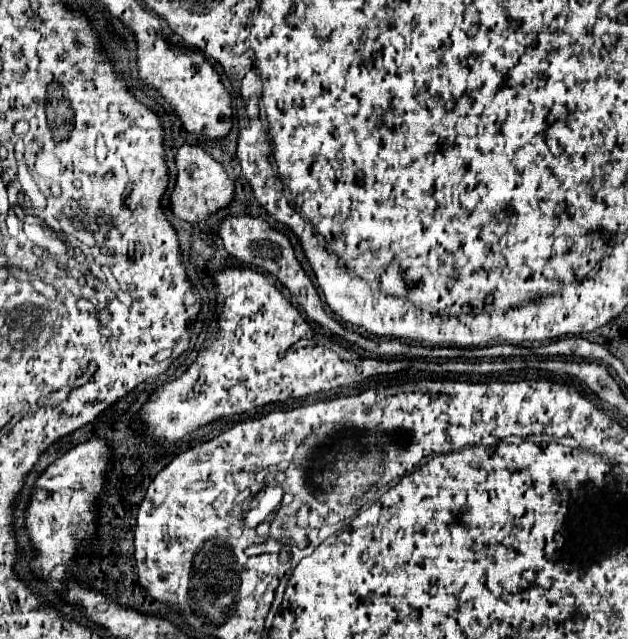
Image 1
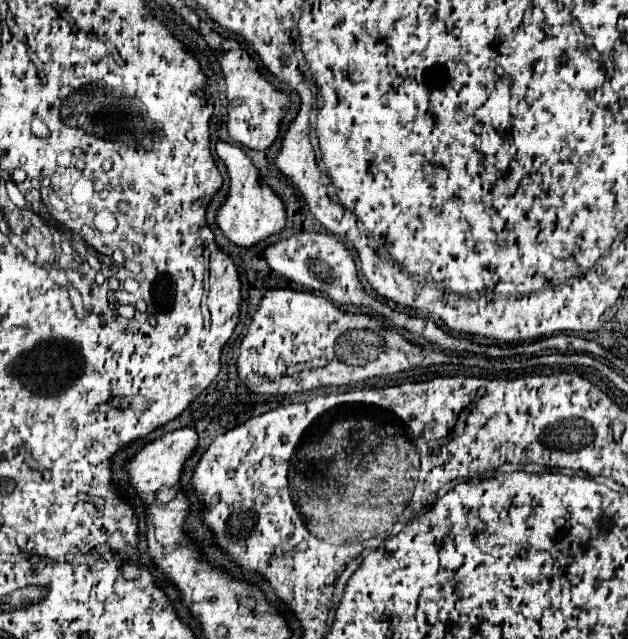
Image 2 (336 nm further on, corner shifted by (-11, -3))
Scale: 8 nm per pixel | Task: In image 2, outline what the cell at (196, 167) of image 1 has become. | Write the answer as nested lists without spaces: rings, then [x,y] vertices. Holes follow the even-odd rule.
[[[218,142],[216,154],[224,162],[230,178],[230,190],[224,200],[224,204],[216,210],[216,224],[224,232],[224,236],[238,244],[238,246],[254,246],[262,240],[266,240],[270,234],[280,232],[286,226],[286,212],[280,198],[272,192],[272,188],[264,182],[260,182],[258,170],[254,168],[252,160],[244,154],[244,150],[236,144]]]

